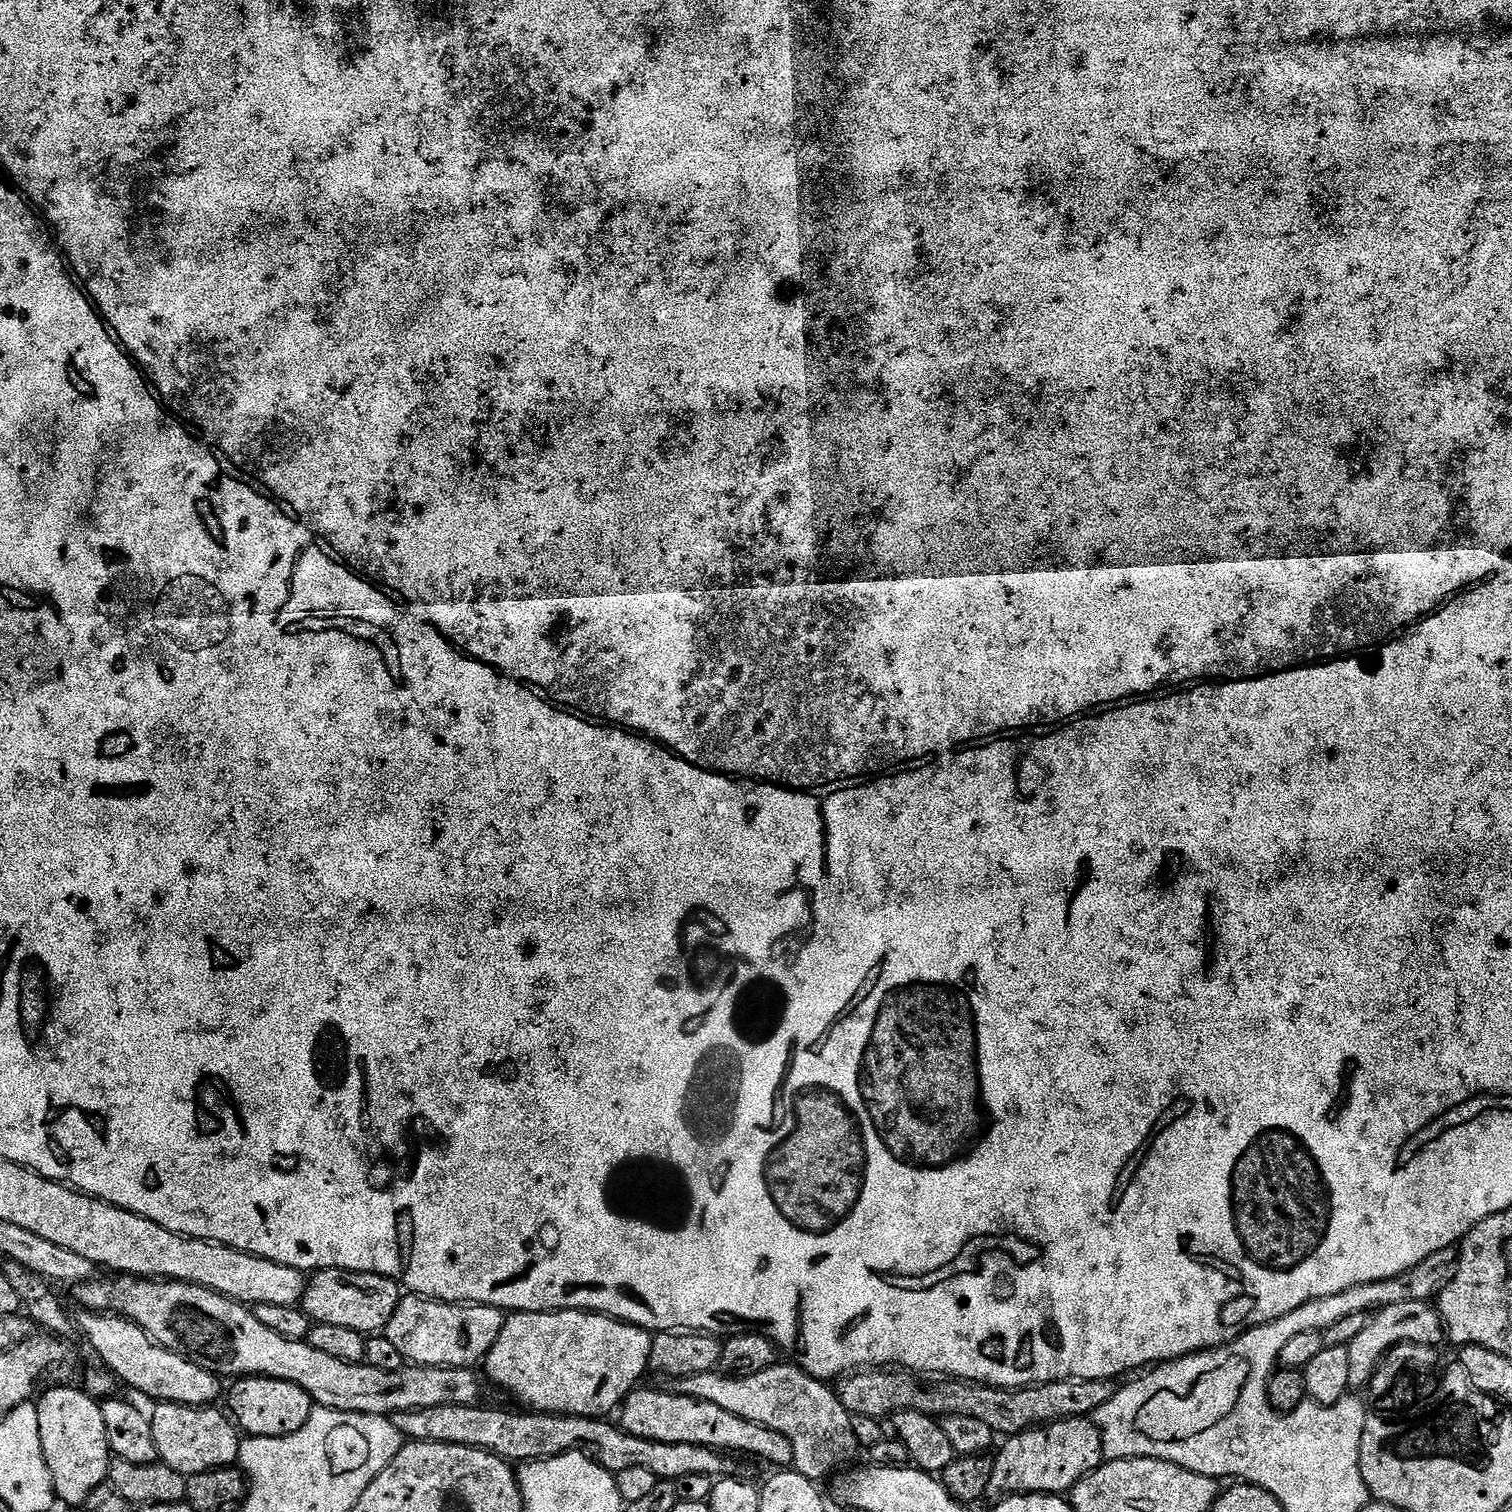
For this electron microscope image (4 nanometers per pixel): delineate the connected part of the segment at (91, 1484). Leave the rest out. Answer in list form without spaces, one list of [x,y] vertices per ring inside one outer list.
[[[83,1387],[52,1388],[41,1400],[35,1401],[38,1410],[38,1434],[42,1438],[42,1450],[46,1458],[46,1466],[52,1475],[52,1485],[56,1491],[57,1501],[63,1504],[87,1505],[90,1494],[98,1490],[108,1479],[108,1469],[114,1459],[108,1448],[106,1425],[102,1423],[102,1410],[97,1397],[88,1395]]]

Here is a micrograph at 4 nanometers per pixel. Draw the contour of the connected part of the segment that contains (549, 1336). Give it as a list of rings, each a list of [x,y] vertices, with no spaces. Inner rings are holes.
[[[567,1308],[565,1312],[513,1312],[505,1319],[498,1342],[482,1361],[483,1375],[509,1392],[525,1409],[551,1412],[554,1416],[591,1416],[608,1418],[623,1405],[626,1397],[649,1371],[648,1359],[653,1333],[598,1312]]]

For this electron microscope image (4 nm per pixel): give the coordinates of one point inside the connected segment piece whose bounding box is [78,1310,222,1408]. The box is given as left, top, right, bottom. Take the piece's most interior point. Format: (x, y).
(133, 1358)

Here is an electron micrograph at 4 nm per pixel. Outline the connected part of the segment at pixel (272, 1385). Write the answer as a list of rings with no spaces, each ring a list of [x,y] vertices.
[[[241,1376],[233,1384],[236,1385],[226,1392],[227,1411],[245,1437],[282,1438],[306,1426],[314,1405],[310,1394],[306,1394],[302,1386],[269,1376]]]

